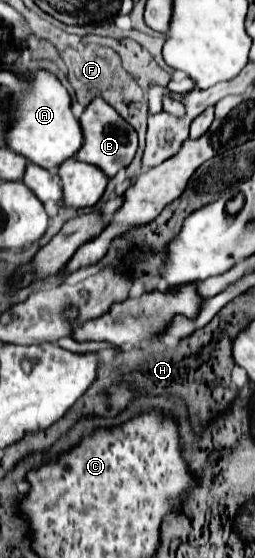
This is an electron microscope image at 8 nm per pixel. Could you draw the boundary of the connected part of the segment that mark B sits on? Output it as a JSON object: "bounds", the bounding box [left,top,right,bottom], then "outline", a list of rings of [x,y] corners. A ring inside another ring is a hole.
{"bounds":[75,97,137,177],"outline":[[[95,97],[81,113],[79,123],[83,127],[83,147],[75,159],[99,167],[107,177],[113,177],[119,167],[127,167],[137,151],[137,131],[111,107],[105,99]]]}

